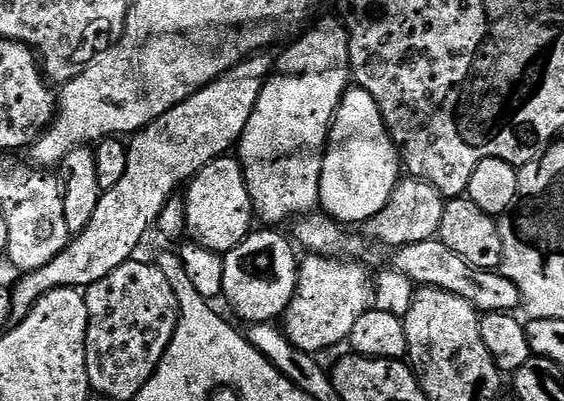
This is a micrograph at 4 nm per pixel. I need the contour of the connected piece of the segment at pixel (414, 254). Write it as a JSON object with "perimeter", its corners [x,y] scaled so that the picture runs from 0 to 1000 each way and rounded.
{"perimeter":[[[775,594],[755,603],[738,603],[727,613],[709,616],[693,653],[695,671],[722,688],[741,716],[770,713],[775,723],[800,728],[807,738],[821,738],[853,783],[901,783],[926,771],[924,731],[899,688],[878,673],[835,668],[828,648],[821,648],[793,608]]]}

